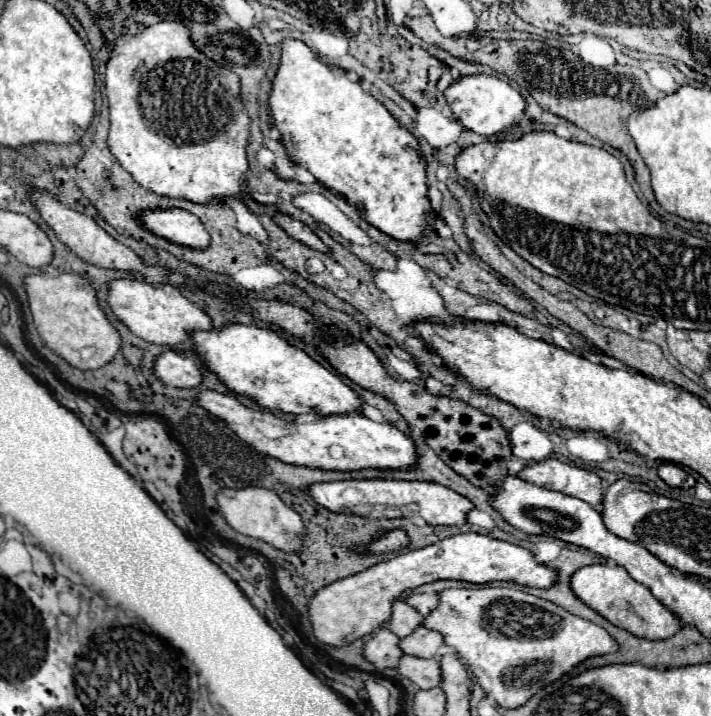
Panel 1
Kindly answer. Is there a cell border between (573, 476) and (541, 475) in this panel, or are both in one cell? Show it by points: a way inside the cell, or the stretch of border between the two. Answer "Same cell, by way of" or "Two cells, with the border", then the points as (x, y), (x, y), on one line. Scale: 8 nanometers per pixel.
Same cell, by way of (566, 471), (542, 477)

